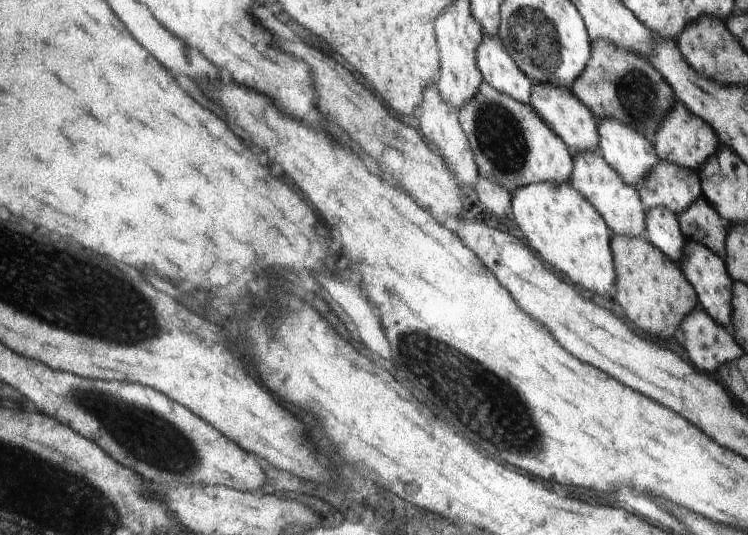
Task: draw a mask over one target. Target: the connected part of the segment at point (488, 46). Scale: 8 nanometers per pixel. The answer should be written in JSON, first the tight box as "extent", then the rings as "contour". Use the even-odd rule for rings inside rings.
{"extent":[475,34,534,104],"contour":[[[499,34],[484,36],[475,50],[475,59],[484,81],[517,101],[530,104],[534,84],[511,57]]]}

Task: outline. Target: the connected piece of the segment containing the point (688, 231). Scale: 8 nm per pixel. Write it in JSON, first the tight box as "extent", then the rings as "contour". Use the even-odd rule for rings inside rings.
{"extent":[679,196,732,259],"contour":[[[704,196],[679,212],[679,221],[689,241],[704,243],[724,259],[726,237],[732,224],[720,216]]]}

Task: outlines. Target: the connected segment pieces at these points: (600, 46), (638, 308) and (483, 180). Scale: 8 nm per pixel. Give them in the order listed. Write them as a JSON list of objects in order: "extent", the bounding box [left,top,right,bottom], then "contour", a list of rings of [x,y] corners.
[{"extent":[570,39,678,144],"contour":[[[604,39],[592,45],[590,60],[570,89],[596,118],[617,118],[636,127],[653,144],[656,129],[678,100],[671,85],[655,69],[650,59]]]},{"extent":[611,235,700,338],"contour":[[[616,235],[611,244],[615,253],[615,267],[618,271],[616,280],[616,300],[626,312],[626,316],[644,332],[650,332],[658,338],[670,338],[679,334],[679,326],[683,318],[700,308],[699,297],[695,287],[691,285],[686,275],[681,270],[679,264],[667,257],[658,247],[654,246],[645,237],[636,235]]]},{"extent":[473,175,511,218],"contour":[[[479,175],[475,178],[473,188],[478,194],[482,207],[487,212],[492,212],[488,214],[489,216],[496,215],[498,218],[510,216],[511,194],[504,185],[490,177]]]}]

